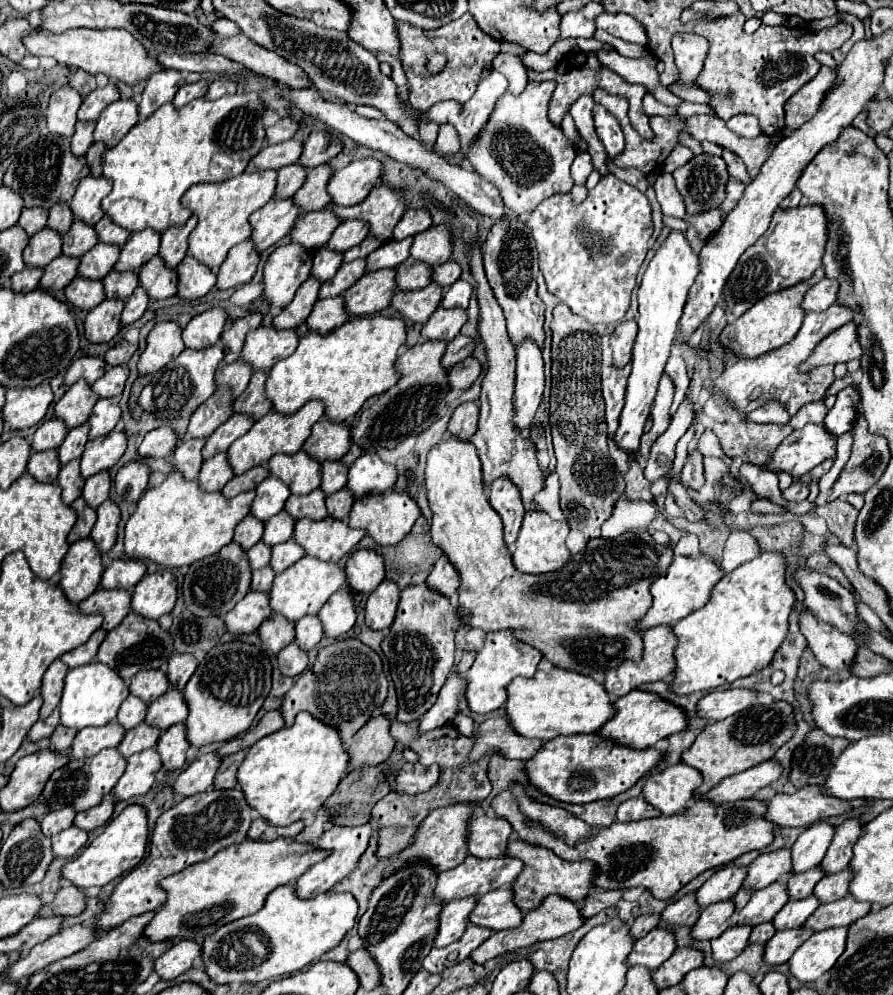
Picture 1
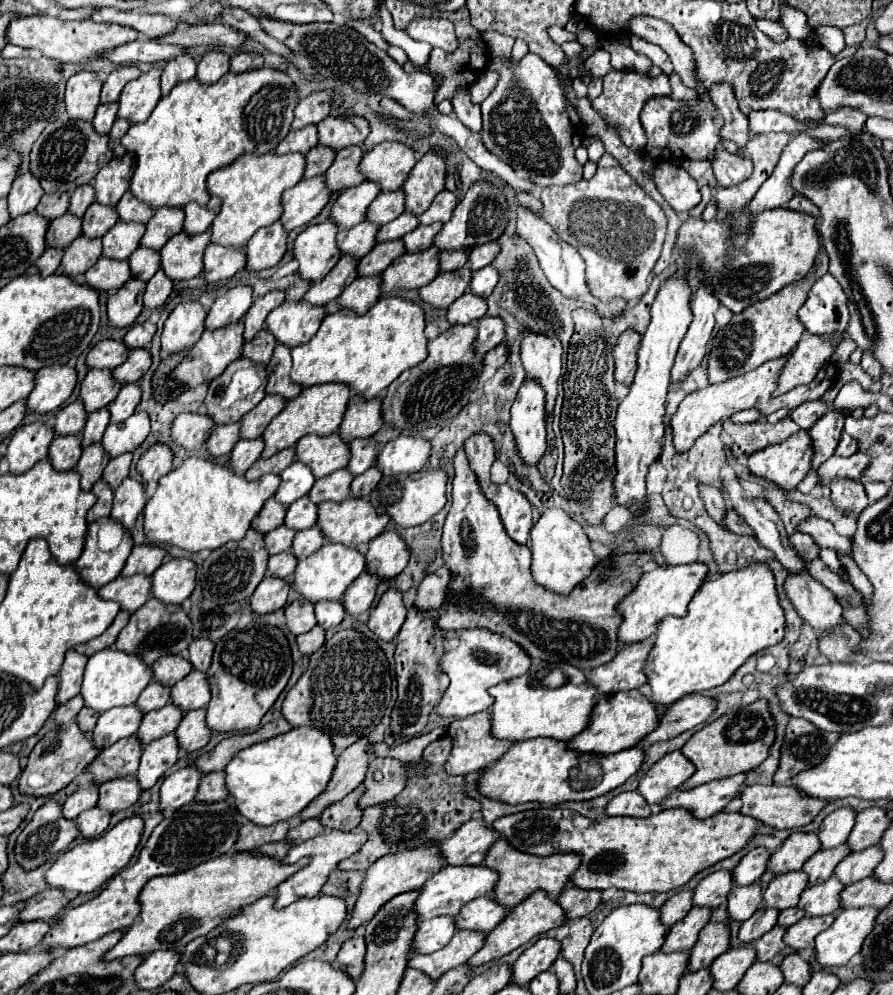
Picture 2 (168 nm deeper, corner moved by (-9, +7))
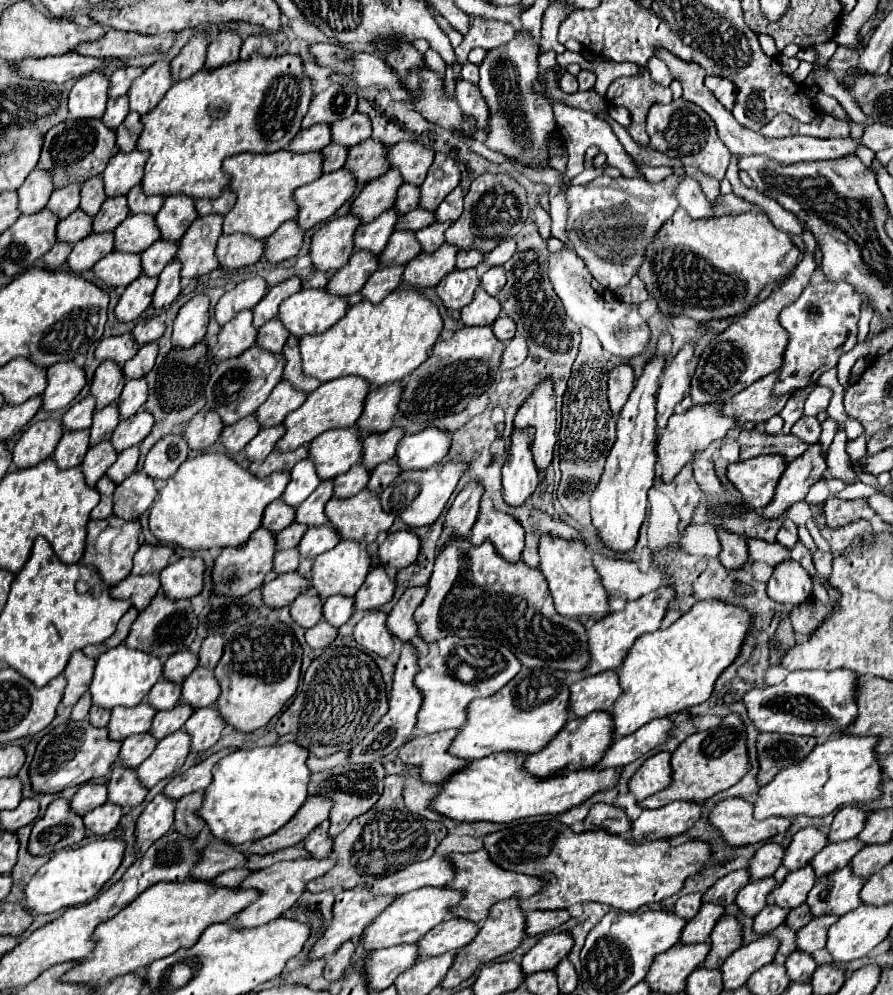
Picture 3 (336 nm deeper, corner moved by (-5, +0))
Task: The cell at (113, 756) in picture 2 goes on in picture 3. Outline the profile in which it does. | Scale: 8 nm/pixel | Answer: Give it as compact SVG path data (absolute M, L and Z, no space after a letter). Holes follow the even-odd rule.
M146 732L146 734L134 734L134 736L128 736L124 742L122 742L122 748L120 748L120 764L126 766L126 768L136 768L142 760L146 760L152 750L156 748L156 740Z

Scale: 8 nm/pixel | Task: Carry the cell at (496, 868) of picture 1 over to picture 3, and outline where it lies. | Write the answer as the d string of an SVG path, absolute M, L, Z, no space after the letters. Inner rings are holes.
M424 886L408 894L402 894L364 930L362 934L364 946L368 950L378 950L378 948L396 946L402 942L416 942L424 934L428 934L436 924L440 924L448 916L448 912L456 908L462 900L464 900L462 890L452 890L446 886Z

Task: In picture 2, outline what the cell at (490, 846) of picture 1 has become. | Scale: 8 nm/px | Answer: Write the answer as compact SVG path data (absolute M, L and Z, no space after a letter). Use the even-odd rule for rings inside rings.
M480 817L464 823L452 837L438 845L448 865L480 865L488 845L498 839L492 827L486 827Z

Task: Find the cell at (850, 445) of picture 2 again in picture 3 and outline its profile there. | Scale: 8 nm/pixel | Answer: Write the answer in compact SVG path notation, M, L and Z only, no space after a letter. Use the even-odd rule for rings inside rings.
M862 434L856 440L848 440L846 452L848 452L848 456L850 456L852 462L858 462L860 458L864 458L866 456L866 436Z

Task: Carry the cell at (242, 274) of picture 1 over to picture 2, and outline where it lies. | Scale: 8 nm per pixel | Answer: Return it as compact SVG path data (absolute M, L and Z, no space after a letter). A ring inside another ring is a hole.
M280 221L258 229L258 233L252 235L252 239L246 245L248 251L246 267L250 271L276 267L286 253L286 243L288 243L288 235L280 225Z

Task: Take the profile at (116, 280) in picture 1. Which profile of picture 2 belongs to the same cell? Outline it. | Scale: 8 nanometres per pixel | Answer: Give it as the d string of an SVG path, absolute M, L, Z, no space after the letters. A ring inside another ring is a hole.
M138 247L130 259L128 259L130 267L132 267L132 275L142 279L142 281L148 281L160 267L160 253L154 251L154 249L148 249L148 247Z

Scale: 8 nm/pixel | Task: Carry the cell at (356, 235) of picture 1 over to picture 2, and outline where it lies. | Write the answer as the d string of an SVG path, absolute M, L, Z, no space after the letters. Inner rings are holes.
M398 189L390 193L380 193L376 201L370 205L366 221L376 225L386 225L402 213L404 213L404 193Z

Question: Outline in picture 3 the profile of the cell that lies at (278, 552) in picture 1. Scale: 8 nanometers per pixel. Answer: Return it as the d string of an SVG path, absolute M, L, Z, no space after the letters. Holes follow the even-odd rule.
M324 524L320 528L308 528L298 544L298 550L302 558L316 558L326 550L332 550L336 542L340 542L336 540L336 532L332 532L330 524Z

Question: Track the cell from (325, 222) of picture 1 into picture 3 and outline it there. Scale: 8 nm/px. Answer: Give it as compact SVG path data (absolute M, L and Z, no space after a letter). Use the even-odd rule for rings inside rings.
M388 170L384 176L368 182L358 192L350 204L350 214L354 214L360 224L376 220L382 212L392 208L392 200L396 198L396 188L400 188L400 184L400 174L396 170Z

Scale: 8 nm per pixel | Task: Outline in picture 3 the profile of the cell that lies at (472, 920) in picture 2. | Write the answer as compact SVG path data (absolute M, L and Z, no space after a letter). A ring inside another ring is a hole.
M448 916L448 920L432 928L432 932L428 932L428 936L424 936L424 940L418 942L420 956L428 958L428 956L444 954L448 950L460 950L468 942L472 942L478 932L480 932L480 924L462 920L458 916Z

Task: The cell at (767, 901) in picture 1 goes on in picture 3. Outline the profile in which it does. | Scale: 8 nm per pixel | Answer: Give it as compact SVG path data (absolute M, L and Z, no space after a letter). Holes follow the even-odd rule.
M804 866L800 870L790 872L786 880L774 888L774 892L770 894L770 900L780 908L788 908L788 910L798 908L800 904L806 902L806 896L814 884L816 884L816 876L812 868Z

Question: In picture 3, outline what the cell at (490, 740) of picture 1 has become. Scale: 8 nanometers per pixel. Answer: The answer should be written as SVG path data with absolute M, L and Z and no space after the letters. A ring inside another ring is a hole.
M442 730L436 734L416 736L400 748L400 758L408 766L420 766L420 776L424 782L442 784L444 780L466 768L466 764L470 764L470 760L452 756L448 752L458 732L460 730Z

